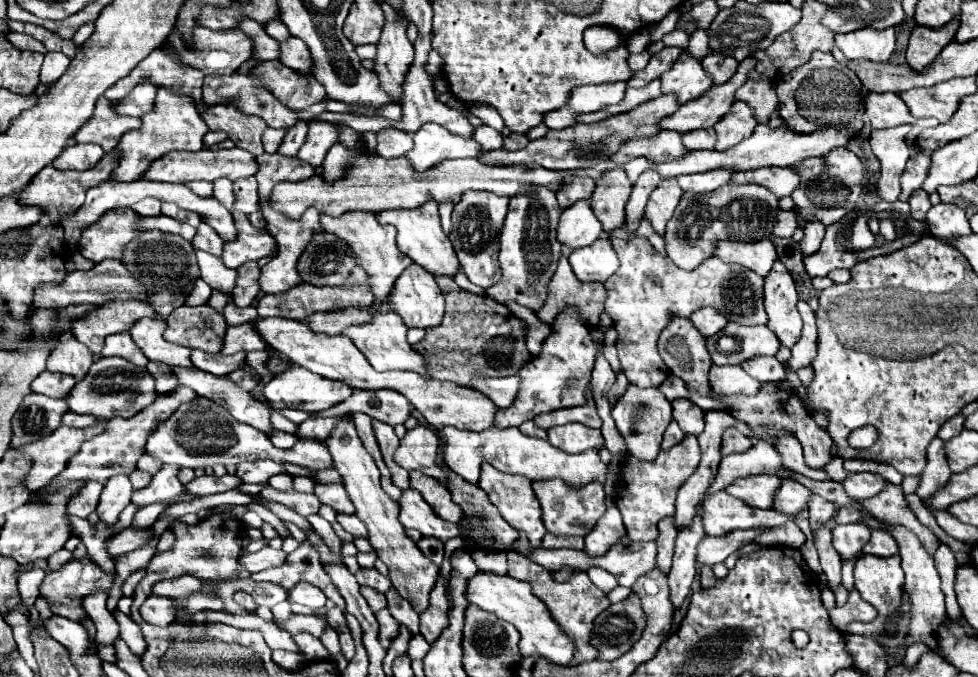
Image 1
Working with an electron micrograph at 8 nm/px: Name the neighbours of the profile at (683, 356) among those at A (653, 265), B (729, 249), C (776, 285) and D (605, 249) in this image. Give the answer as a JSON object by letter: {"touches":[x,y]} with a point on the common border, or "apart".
{"A":{"touches":[658,339]},"B":"apart","C":"apart","D":"apart"}

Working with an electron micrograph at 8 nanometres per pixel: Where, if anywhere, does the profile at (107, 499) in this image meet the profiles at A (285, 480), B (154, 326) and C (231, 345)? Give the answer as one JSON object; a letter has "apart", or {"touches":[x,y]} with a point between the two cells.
{"A":"apart","B":"apart","C":"apart"}

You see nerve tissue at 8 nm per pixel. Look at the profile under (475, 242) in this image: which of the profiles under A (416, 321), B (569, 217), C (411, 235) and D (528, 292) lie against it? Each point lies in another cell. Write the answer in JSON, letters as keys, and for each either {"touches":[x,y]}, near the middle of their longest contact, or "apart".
{"A":"apart","B":"apart","C":{"touches":[454,250]},"D":{"touches":[499,247]}}

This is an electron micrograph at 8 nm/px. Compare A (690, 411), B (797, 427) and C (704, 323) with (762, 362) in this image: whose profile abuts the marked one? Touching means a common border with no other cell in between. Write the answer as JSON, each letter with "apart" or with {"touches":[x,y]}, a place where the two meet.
{"A":"apart","B":{"touches":[774,382]},"C":"apart"}

